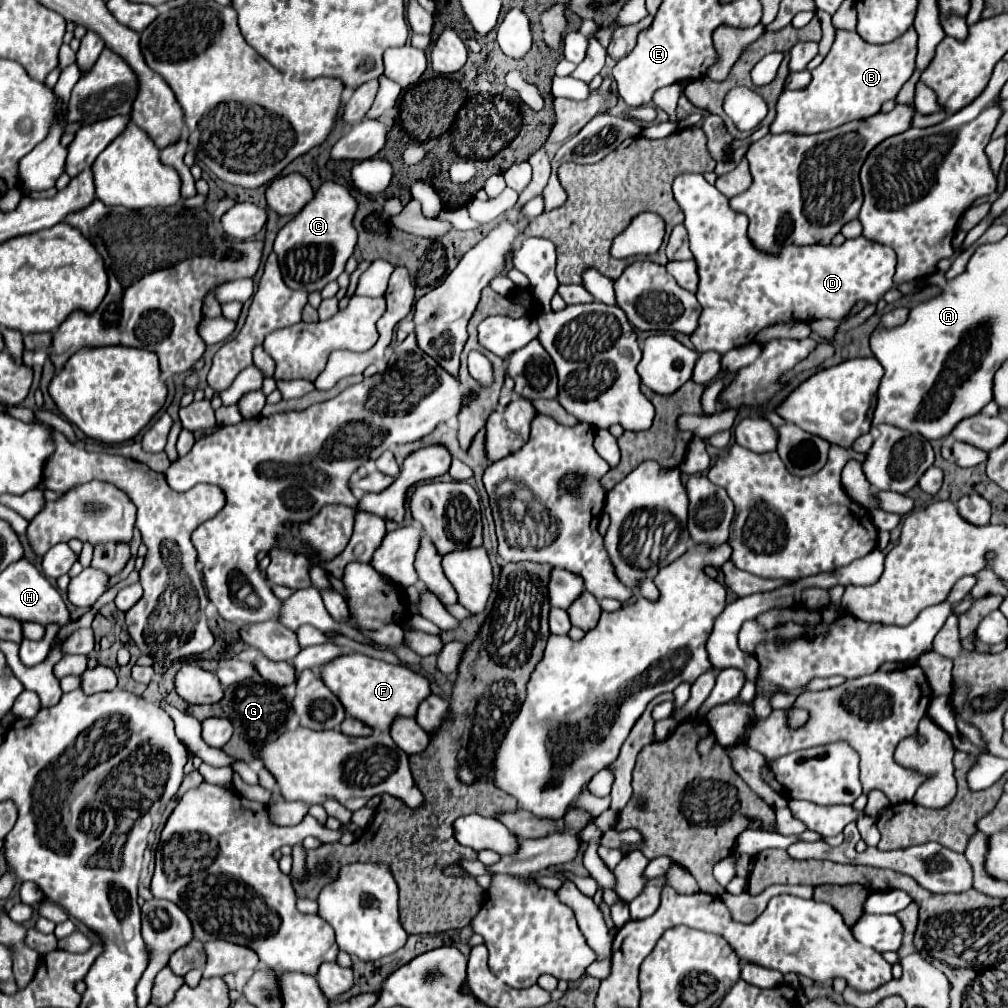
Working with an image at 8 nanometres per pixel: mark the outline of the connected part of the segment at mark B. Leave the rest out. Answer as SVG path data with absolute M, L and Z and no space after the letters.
M835 29L835 41L831 45L829 55L823 59L823 63L811 71L813 79L805 89L799 91L789 91L785 89L779 95L777 101L777 115L769 127L771 133L795 133L795 135L811 135L811 133L821 133L835 129L847 121L855 119L867 119L875 113L879 113L881 105L889 99L895 99L903 83L913 75L915 69L915 55L917 55L917 35L915 29L907 29L899 39L885 43L885 45L871 45L863 41L855 31L843 31Z

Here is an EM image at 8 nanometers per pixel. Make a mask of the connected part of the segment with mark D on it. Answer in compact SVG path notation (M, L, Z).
M683 174L675 178L673 193L679 207L685 213L685 227L689 231L691 253L697 263L699 287L697 301L701 305L699 325L689 335L693 347L699 353L705 351L721 351L747 345L755 339L755 335L775 323L787 321L815 321L815 319L841 319L849 313L849 309L857 301L877 303L889 289L893 289L893 273L895 273L895 251L877 241L865 239L845 239L843 245L787 245L781 253L763 253L753 247L747 237L747 221L745 215L731 211L729 199L715 187L705 181L702 174Z

